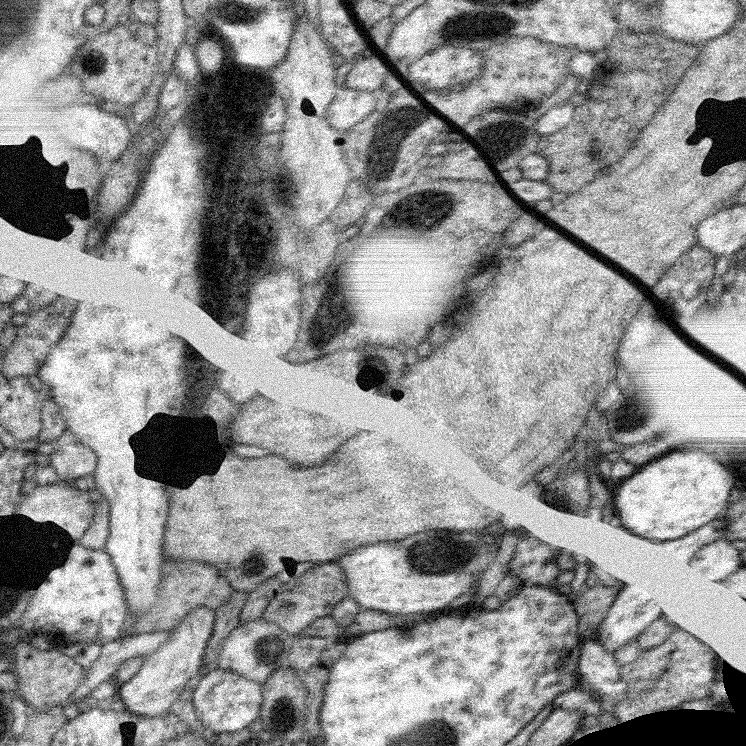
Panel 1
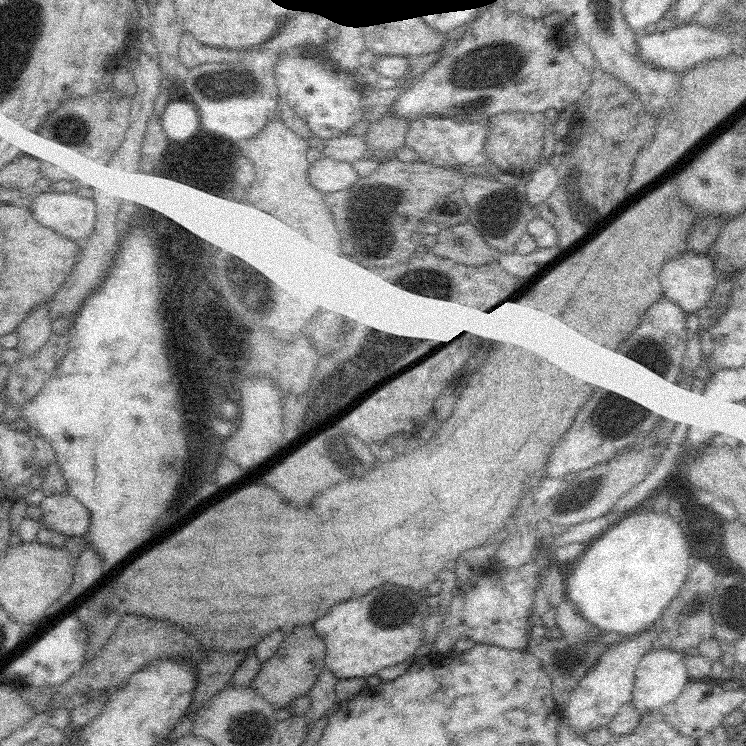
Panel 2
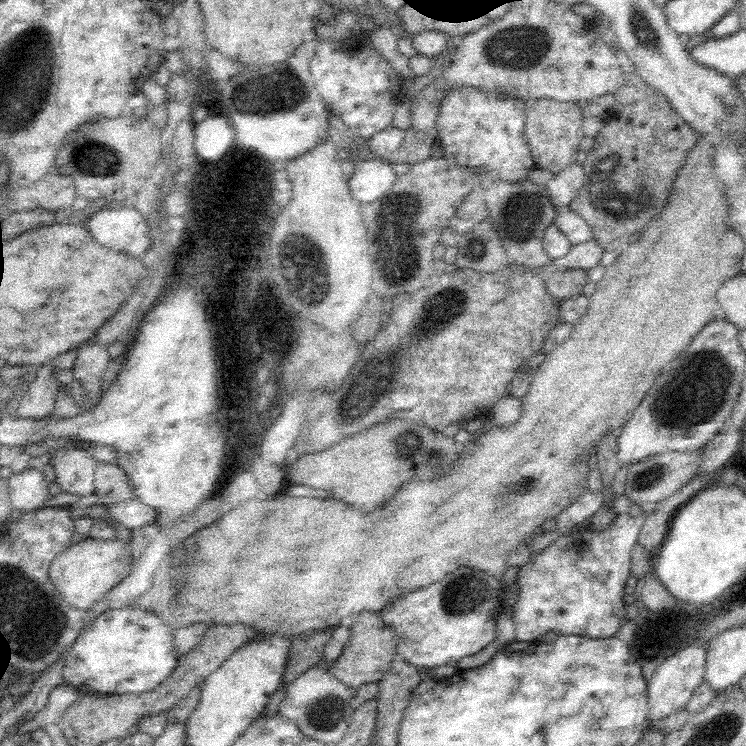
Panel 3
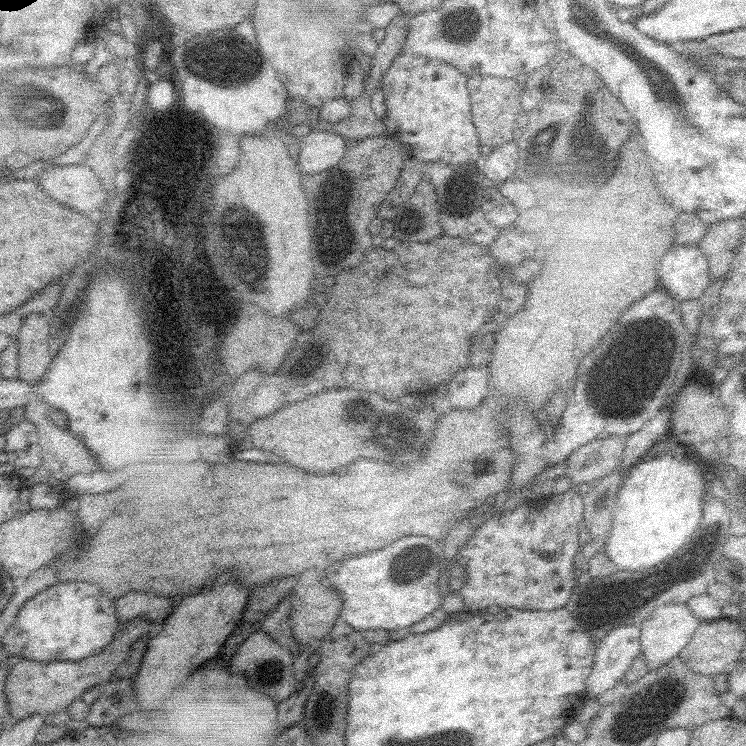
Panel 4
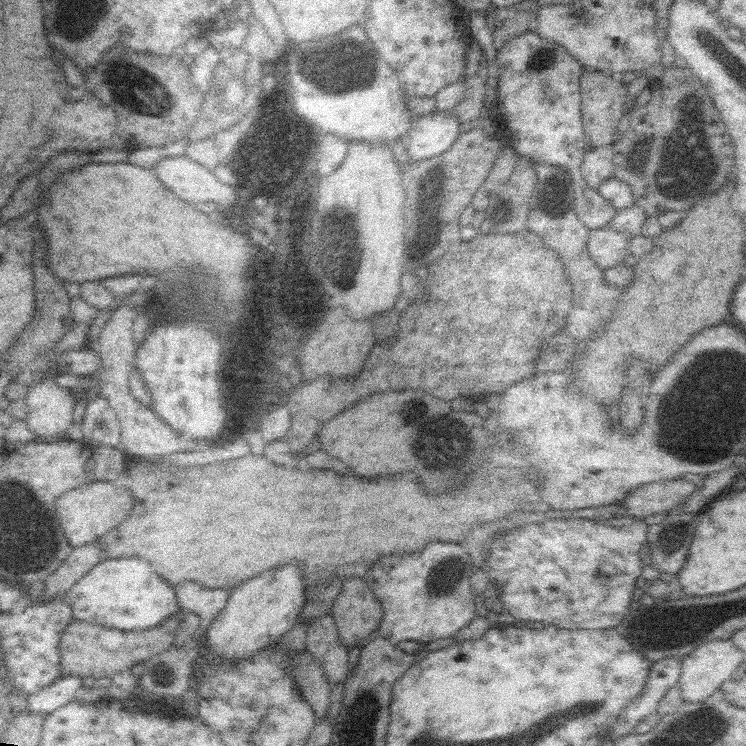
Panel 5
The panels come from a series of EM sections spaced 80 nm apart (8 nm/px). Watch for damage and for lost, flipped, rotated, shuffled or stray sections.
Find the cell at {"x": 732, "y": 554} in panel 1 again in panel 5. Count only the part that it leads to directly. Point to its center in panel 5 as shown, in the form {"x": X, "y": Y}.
{"x": 703, "y": 671}

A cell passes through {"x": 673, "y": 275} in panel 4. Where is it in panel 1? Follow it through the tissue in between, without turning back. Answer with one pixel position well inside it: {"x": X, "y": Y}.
{"x": 725, "y": 232}

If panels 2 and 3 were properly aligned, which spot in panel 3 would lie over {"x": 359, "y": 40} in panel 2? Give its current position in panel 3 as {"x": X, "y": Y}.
{"x": 394, "y": 25}

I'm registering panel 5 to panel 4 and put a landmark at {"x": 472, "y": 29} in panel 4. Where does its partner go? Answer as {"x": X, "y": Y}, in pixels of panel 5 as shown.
{"x": 588, "y": 23}

